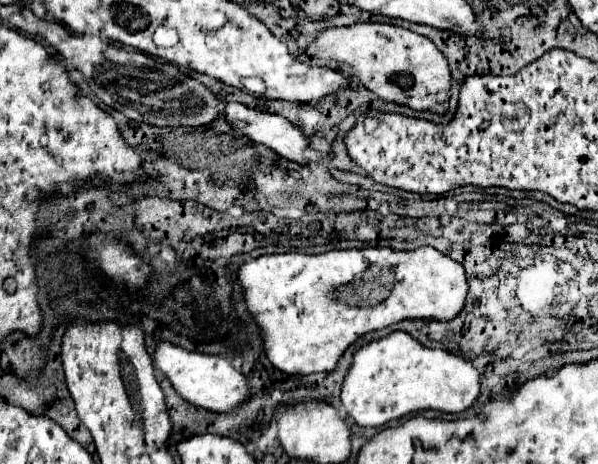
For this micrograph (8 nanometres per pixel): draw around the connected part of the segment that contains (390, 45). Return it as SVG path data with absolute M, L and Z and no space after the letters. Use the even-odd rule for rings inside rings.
M354 23L348 27L322 29L306 47L306 55L332 59L340 65L350 65L360 83L384 101L396 101L410 109L432 109L444 113L450 99L450 69L436 45L412 33L410 29L390 23Z

